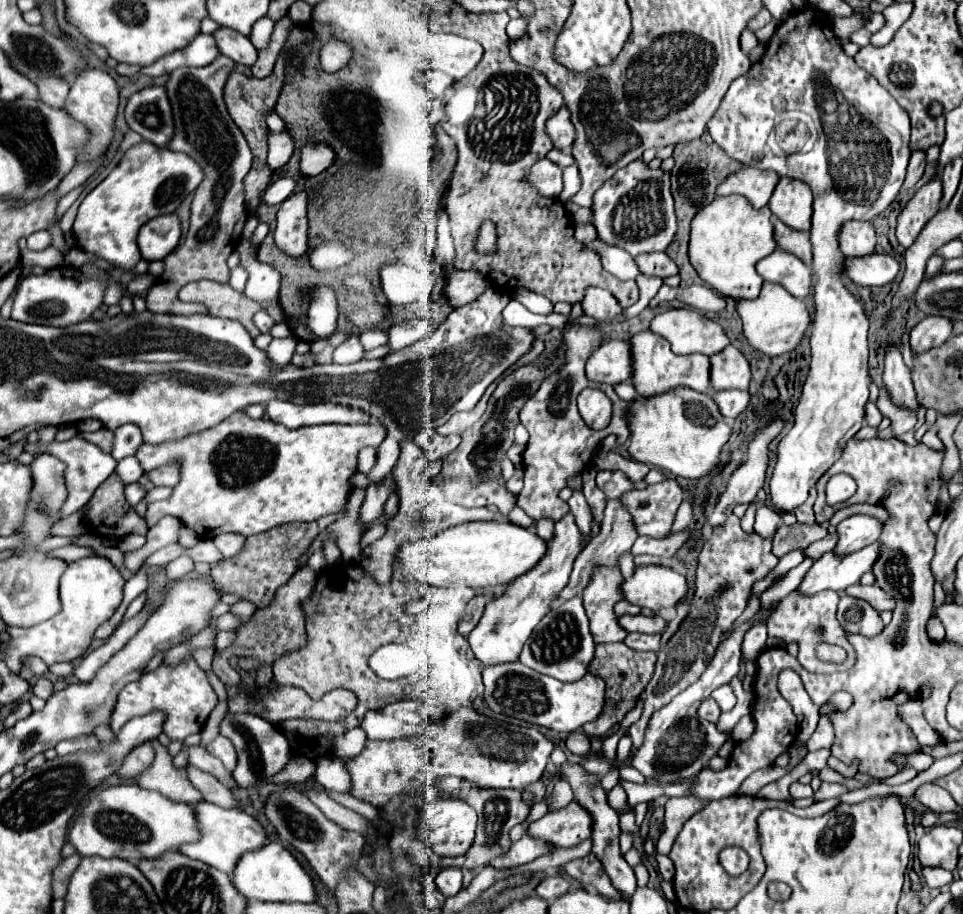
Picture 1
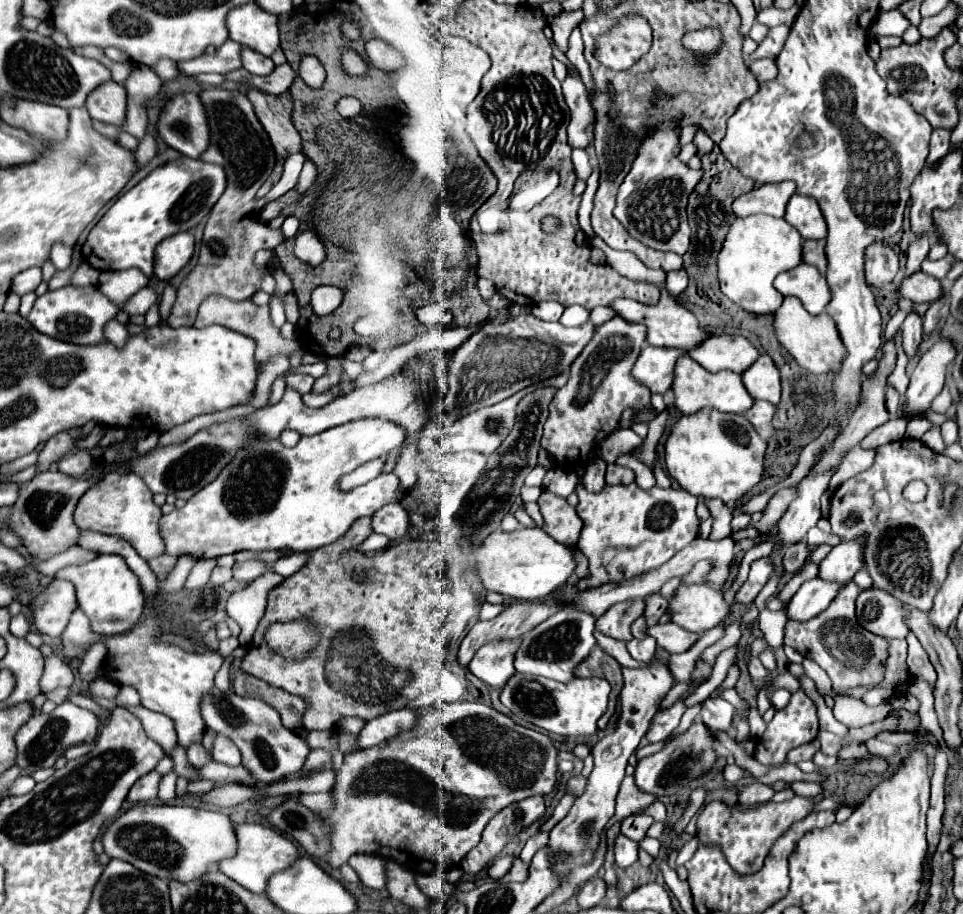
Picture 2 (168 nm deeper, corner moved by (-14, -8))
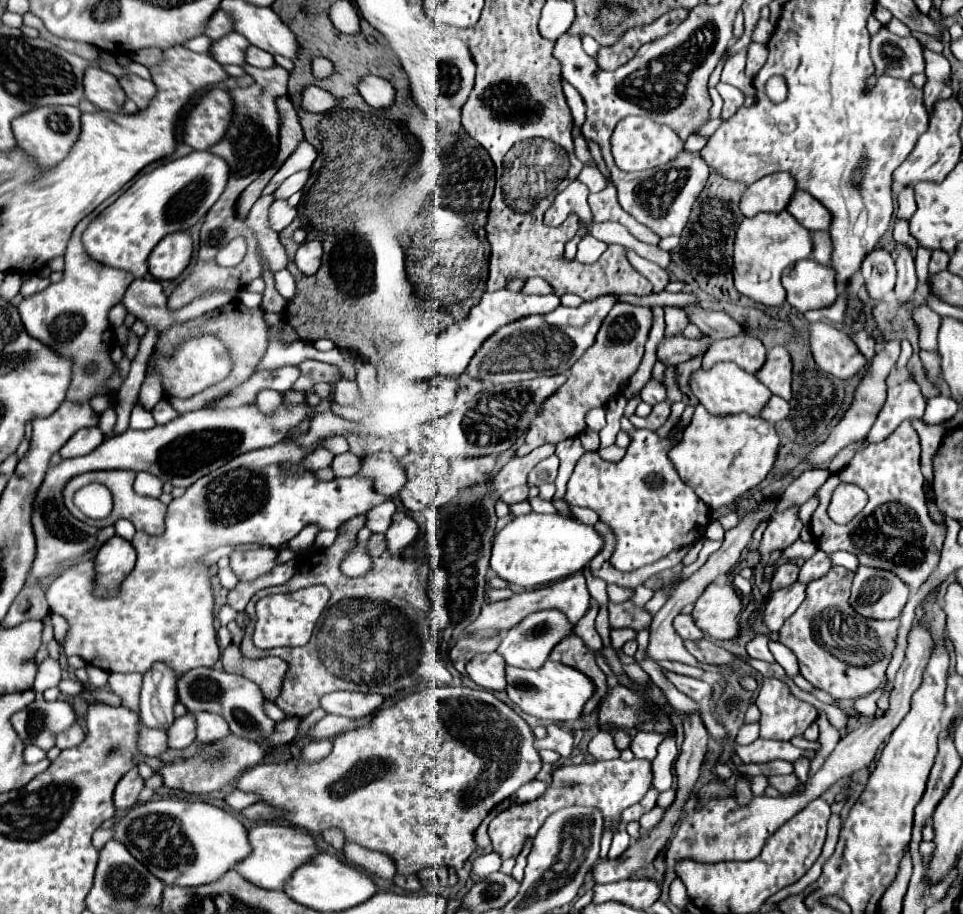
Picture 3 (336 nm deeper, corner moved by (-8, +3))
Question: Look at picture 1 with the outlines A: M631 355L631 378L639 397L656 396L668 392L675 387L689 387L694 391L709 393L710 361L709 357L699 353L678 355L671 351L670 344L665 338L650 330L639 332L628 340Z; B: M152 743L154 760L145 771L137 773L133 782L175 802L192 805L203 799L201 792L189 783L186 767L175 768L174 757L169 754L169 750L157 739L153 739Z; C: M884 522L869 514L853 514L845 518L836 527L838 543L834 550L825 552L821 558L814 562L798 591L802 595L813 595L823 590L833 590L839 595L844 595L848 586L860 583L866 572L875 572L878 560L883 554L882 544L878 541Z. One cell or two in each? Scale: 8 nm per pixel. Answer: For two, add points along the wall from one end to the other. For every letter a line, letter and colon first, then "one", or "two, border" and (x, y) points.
A: one
B: one
C: two, border (877, 541), (847, 554), (839, 554), (833, 550)

